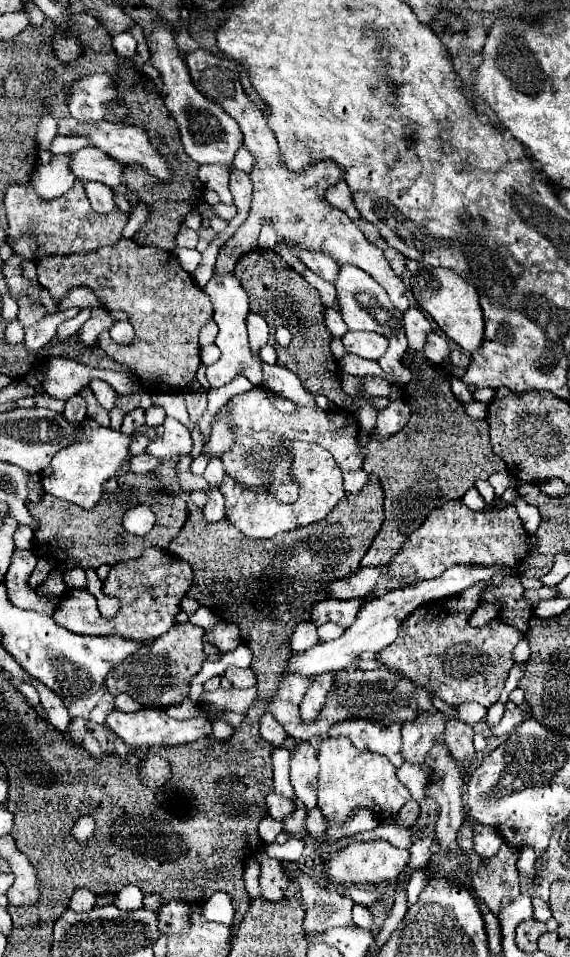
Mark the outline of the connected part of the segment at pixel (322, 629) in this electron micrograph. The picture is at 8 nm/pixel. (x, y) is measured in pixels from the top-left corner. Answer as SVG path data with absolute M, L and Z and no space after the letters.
M324 623L318 627L318 635L322 641L332 641L332 639L338 639L340 635L344 633L344 627L338 627L334 623Z

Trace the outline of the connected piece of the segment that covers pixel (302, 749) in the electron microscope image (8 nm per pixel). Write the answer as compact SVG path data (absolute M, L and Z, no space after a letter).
M298 741L292 749L290 763L290 783L294 793L304 801L306 811L316 807L316 791L318 791L318 751L308 741Z

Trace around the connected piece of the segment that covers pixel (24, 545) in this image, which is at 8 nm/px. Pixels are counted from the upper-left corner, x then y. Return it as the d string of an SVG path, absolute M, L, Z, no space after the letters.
M20 525L17 529L16 533L14 534L14 542L17 548L30 550L34 546L34 533L30 527L26 525Z

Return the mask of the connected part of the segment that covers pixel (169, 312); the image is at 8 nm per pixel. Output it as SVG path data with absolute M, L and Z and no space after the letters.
M120 239L116 245L102 247L98 251L92 251L90 255L54 255L38 261L38 281L50 291L54 299L66 297L66 293L74 287L92 287L104 309L126 311L136 331L134 341L130 345L118 345L110 339L108 331L104 331L98 337L98 345L110 359L130 365L142 379L142 384L151 392L183 391L196 379L196 371L200 367L198 331L210 321L214 309L210 297L194 285L190 273L186 273L180 267L178 259L174 259L174 253L168 253L158 247L142 247L132 239Z

